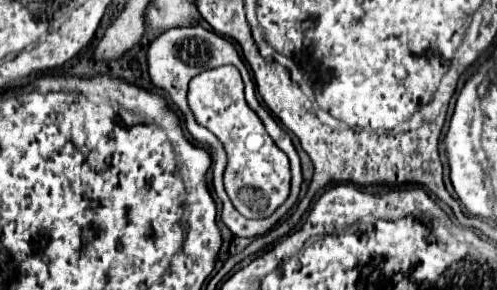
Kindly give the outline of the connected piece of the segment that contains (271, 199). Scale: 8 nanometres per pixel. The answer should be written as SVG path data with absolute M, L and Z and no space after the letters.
M225 65L225 67L217 67L217 69L211 69L211 71L199 73L189 83L189 97L187 99L189 99L189 107L191 107L197 123L207 127L225 145L227 159L229 159L227 169L225 169L225 191L227 191L231 203L235 205L235 209L247 219L265 219L265 217L273 215L289 197L289 189L291 189L289 159L273 143L273 139L267 135L257 113L247 105L247 101L243 97L243 81L241 81L239 69L233 67L233 65Z

